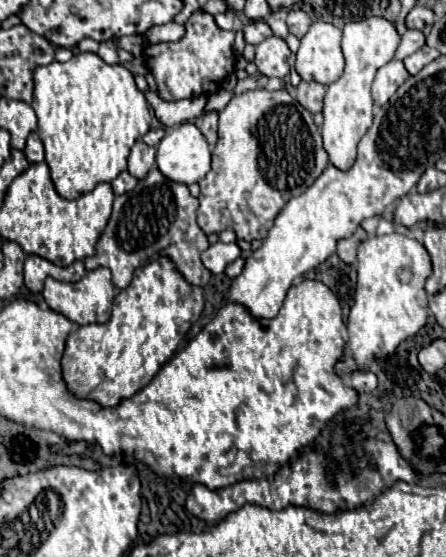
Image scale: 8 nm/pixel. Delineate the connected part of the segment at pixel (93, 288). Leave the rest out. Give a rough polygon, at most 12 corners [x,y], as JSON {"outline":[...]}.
{"outline":[[92,269],[76,283],[48,277],[50,309],[78,325],[110,319],[110,269]]}

